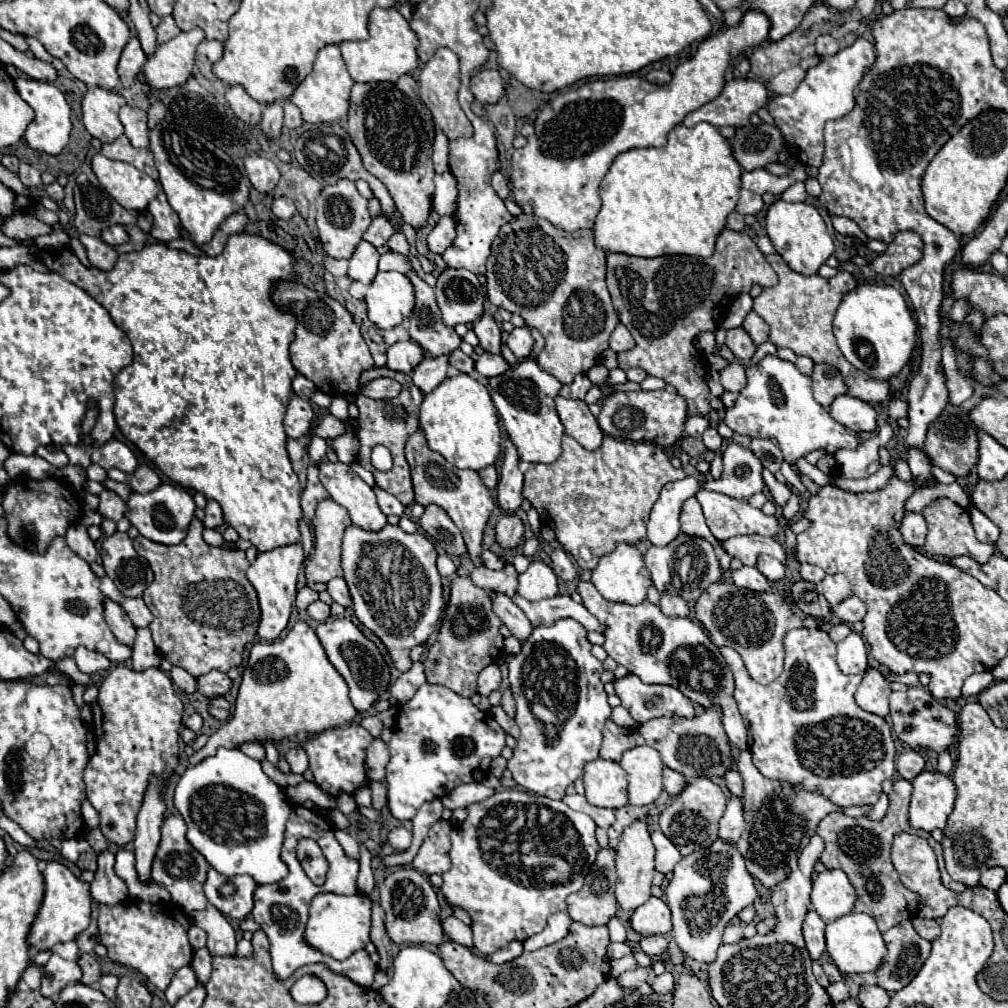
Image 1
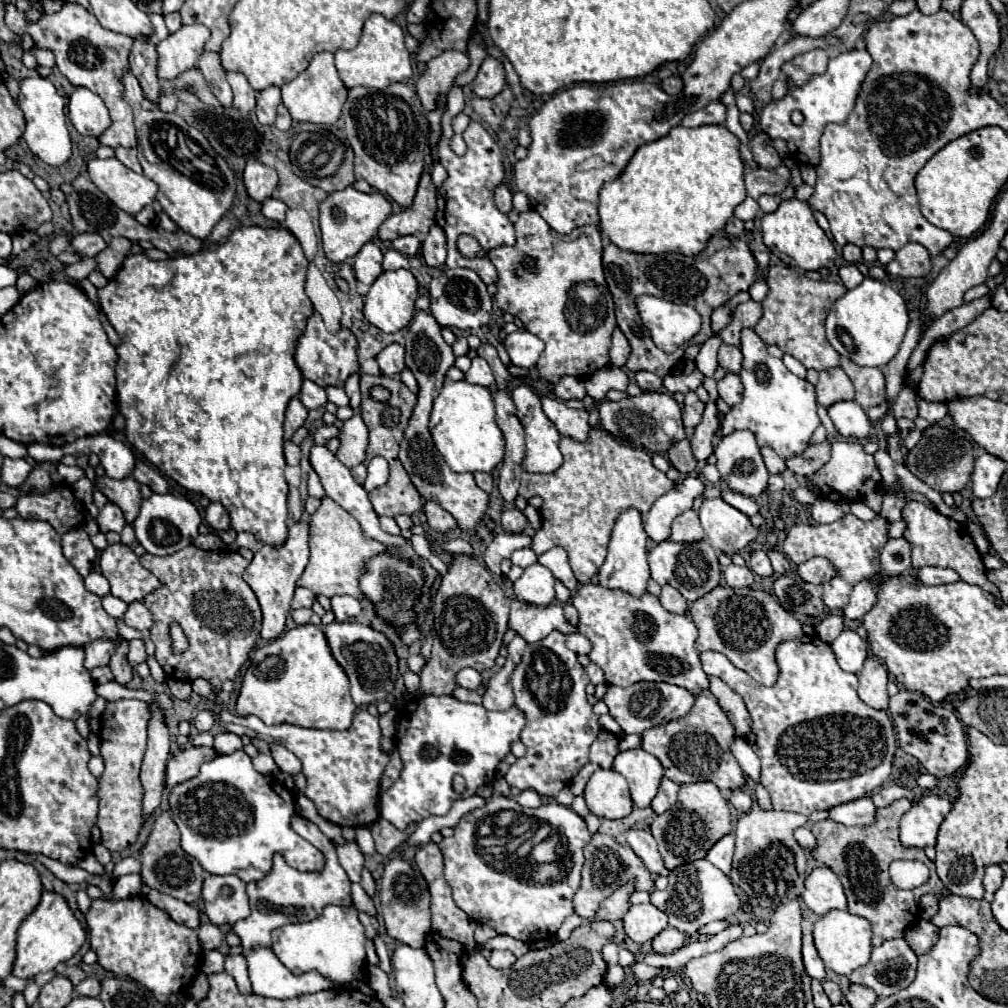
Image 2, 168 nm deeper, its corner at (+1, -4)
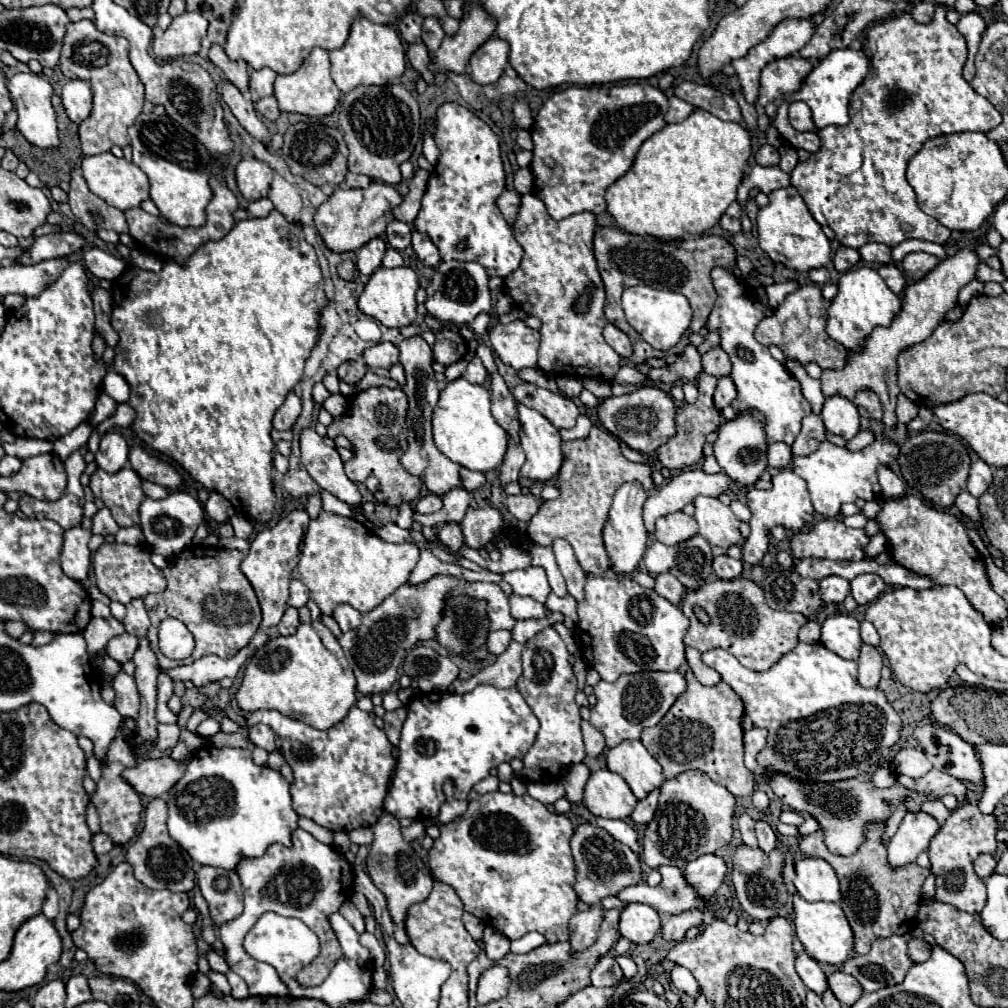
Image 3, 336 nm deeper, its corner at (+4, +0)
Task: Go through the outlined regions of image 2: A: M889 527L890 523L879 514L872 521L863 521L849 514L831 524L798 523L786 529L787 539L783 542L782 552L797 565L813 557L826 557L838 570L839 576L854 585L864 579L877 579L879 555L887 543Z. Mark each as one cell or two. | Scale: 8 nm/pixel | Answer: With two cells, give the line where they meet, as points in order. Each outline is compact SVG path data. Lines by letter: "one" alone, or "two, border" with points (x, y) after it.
A: one

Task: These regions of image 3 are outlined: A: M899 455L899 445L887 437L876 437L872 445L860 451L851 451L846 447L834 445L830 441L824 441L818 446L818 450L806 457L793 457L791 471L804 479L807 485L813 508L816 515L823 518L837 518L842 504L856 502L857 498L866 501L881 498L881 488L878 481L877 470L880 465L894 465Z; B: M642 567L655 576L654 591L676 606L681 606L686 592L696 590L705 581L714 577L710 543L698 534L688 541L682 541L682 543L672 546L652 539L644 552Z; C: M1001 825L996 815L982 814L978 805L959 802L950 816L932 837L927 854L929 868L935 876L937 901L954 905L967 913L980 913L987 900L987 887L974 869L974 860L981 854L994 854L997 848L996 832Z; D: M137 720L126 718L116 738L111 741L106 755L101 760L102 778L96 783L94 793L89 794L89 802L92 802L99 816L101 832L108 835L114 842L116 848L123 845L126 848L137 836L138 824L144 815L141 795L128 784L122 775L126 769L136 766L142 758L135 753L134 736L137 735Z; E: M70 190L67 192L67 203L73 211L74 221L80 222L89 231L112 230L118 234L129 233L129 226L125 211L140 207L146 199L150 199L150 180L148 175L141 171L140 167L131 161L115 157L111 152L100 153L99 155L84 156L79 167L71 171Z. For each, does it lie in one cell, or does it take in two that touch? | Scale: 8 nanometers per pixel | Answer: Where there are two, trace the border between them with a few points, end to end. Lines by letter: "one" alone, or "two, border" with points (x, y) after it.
A: one
B: two, border (654, 575), (661, 572), (669, 572), (686, 591)
C: one
D: one
E: two, border (79, 166), (87, 186), (109, 204), (124, 212)

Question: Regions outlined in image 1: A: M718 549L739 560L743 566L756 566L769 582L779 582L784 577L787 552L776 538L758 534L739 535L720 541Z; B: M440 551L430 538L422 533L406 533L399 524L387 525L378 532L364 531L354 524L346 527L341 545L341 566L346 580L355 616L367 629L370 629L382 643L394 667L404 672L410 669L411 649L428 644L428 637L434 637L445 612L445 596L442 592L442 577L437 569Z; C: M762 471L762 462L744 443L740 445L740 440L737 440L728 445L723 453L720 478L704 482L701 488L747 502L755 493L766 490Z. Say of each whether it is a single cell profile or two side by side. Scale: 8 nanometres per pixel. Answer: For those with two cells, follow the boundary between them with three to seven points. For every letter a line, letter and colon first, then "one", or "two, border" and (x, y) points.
A: two, border (783, 564), (777, 558), (763, 553), (756, 558), (755, 565)
B: one
C: one

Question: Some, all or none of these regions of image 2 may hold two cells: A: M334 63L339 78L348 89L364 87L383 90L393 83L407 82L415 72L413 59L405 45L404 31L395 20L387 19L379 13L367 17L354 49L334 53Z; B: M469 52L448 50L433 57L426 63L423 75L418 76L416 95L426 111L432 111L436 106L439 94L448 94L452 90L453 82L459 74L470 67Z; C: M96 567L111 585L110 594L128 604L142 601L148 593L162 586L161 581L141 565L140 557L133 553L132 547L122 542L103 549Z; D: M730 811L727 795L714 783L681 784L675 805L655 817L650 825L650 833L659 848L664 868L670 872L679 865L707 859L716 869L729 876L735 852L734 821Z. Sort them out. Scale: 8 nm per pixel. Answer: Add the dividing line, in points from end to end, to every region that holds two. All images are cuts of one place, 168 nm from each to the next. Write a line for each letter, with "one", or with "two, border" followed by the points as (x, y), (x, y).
A: one
B: one
C: one
D: two, border (733, 834), (723, 836), (706, 853), (704, 858)

